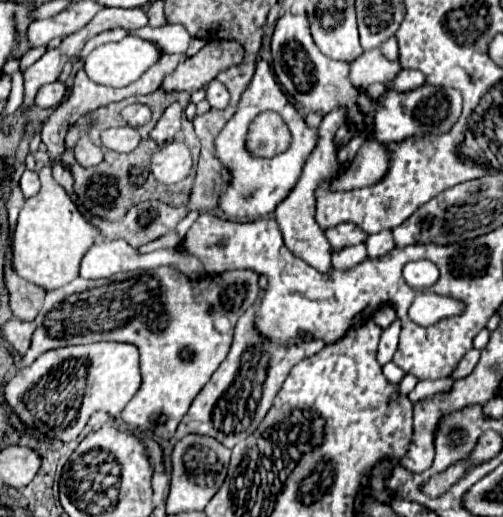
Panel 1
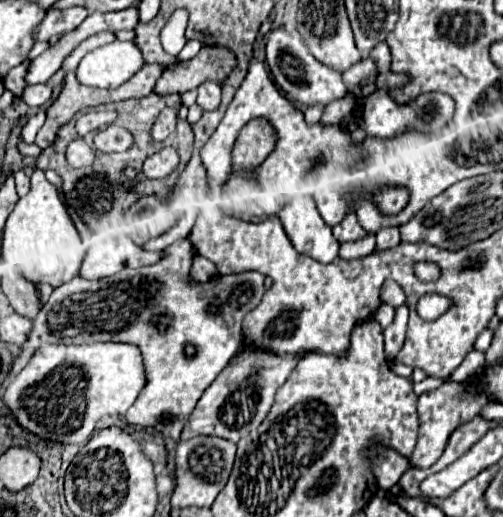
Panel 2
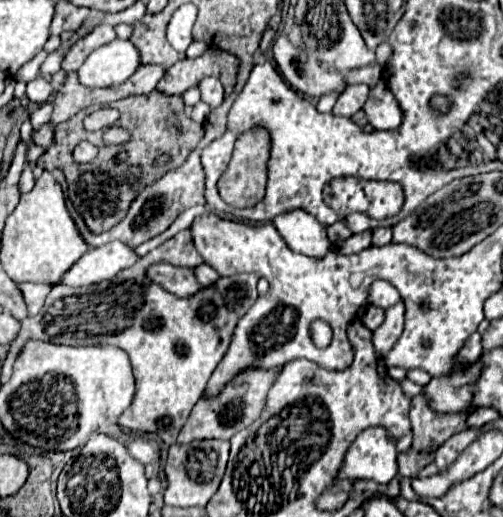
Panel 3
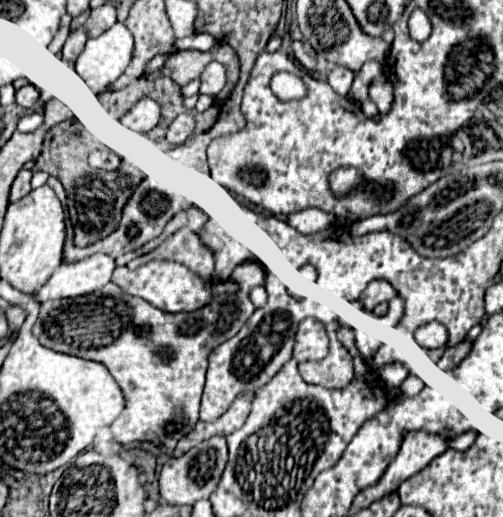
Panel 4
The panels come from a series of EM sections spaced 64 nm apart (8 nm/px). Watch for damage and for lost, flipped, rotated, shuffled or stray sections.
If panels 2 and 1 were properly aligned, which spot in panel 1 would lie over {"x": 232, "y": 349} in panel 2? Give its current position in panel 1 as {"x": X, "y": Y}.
{"x": 226, "y": 351}

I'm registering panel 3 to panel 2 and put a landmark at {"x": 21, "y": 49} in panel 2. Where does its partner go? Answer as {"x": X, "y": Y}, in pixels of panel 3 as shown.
{"x": 27, "y": 47}

